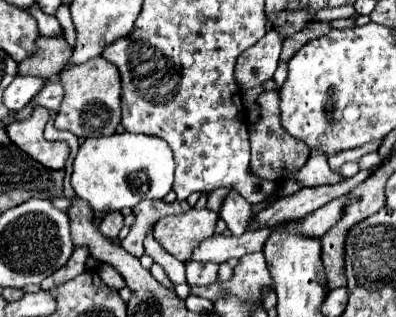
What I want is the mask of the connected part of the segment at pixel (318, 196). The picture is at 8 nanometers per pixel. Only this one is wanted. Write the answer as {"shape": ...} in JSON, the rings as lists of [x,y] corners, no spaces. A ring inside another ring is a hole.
{"shape":[[[360,170],[356,176],[346,178],[344,182],[340,182],[336,186],[302,188],[294,196],[280,198],[274,204],[270,204],[268,208],[264,208],[262,212],[258,212],[258,216],[248,224],[248,232],[260,230],[260,228],[270,228],[270,226],[276,226],[276,224],[284,224],[284,222],[302,218],[308,212],[324,206],[324,202],[330,202],[330,200],[334,200],[342,194],[348,194],[356,184],[366,180],[370,172],[372,170]]]}

